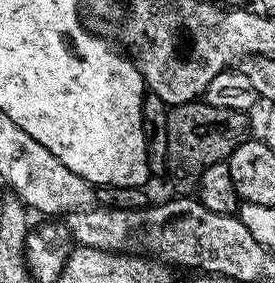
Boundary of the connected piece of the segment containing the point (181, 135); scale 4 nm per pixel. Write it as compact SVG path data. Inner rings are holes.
M203 101L177 103L168 112L166 149L168 150L167 174L181 187L181 192L192 193L200 186L200 175L207 167L223 163L239 143L244 142L248 131L249 116L243 111L218 109Z

